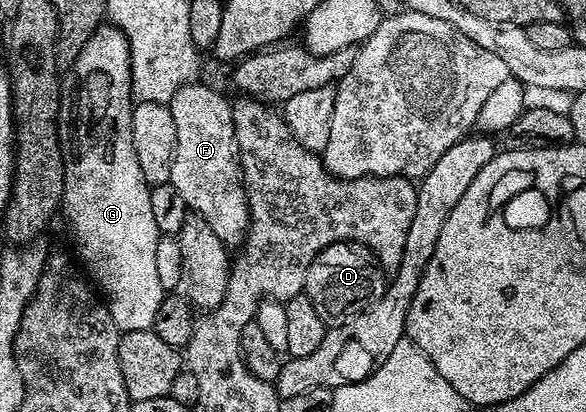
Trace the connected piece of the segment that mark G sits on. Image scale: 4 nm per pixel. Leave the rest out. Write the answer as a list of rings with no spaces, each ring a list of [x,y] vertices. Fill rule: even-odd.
[[[77,93],[79,103],[79,118],[75,121],[75,154],[63,158],[63,211],[67,213],[66,224],[77,235],[77,244],[81,246],[82,258],[89,262],[93,275],[99,279],[101,287],[99,293],[111,312],[111,318],[120,334],[129,331],[141,331],[150,329],[157,319],[157,311],[161,307],[165,292],[157,277],[157,243],[161,236],[157,222],[153,215],[150,193],[152,186],[148,185],[145,175],[141,175],[141,163],[137,163],[137,151],[133,151],[133,98],[131,93]]]

